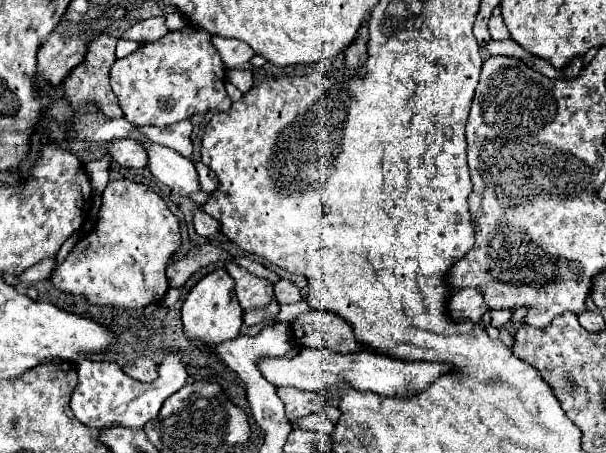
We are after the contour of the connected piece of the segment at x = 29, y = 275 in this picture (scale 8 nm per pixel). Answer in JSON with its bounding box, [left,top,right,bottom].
[17,260,55,286]

